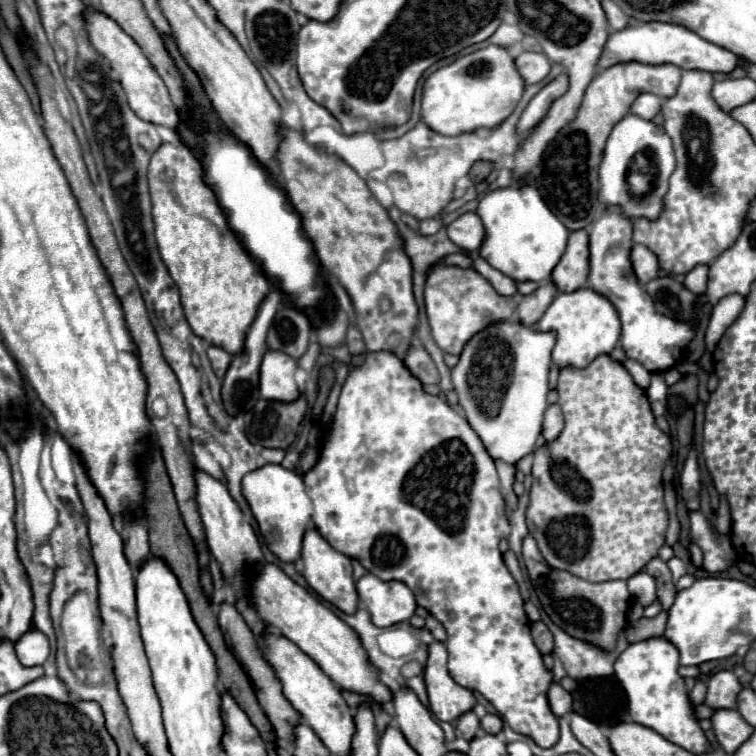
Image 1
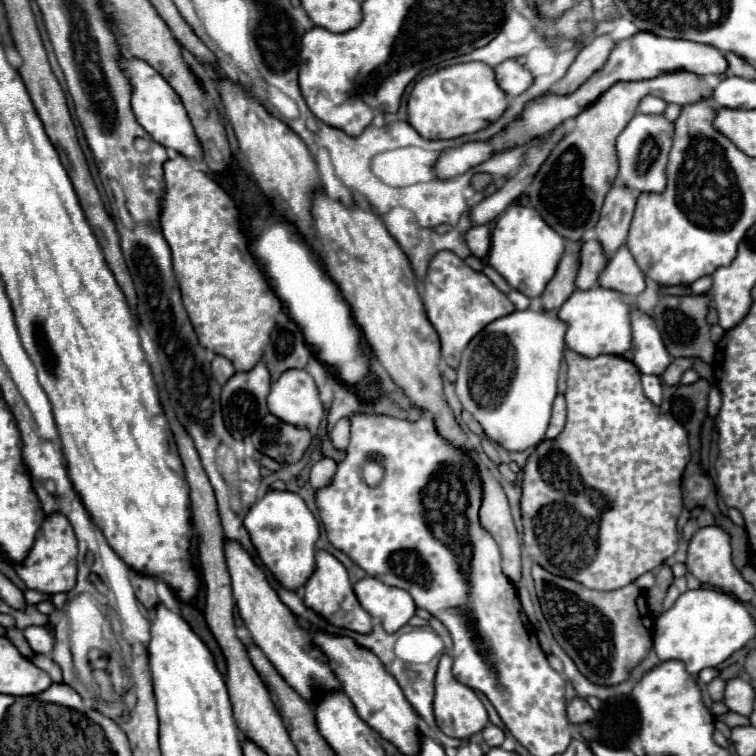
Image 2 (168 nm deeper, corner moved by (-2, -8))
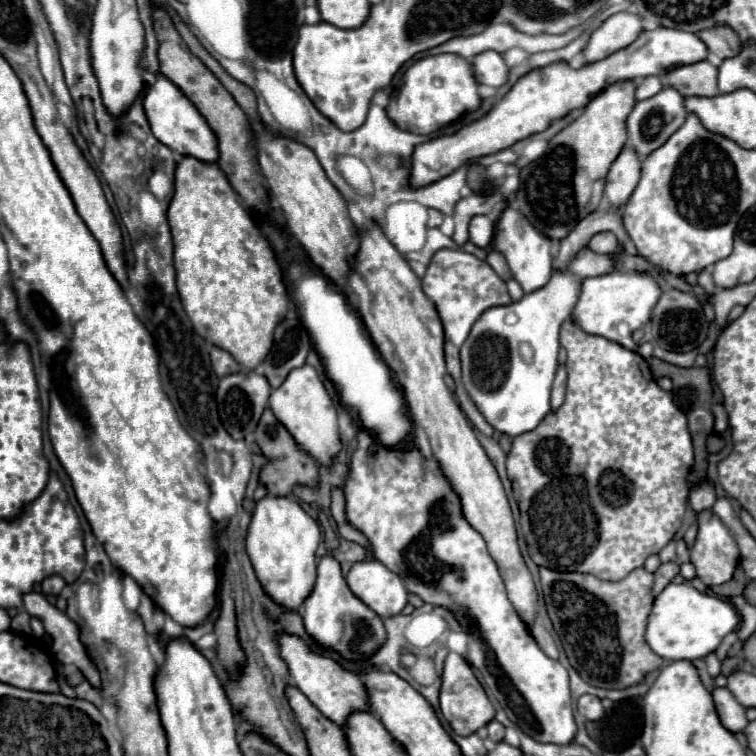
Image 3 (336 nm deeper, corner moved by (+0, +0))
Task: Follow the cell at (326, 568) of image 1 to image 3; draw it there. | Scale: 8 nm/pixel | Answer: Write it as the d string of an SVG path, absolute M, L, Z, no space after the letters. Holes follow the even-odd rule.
M327 554L319 560L317 584L315 584L311 596L305 600L301 616L303 616L307 634L319 646L333 650L347 660L367 660L387 640L383 620L349 590L345 578L341 574L341 566L331 554Z

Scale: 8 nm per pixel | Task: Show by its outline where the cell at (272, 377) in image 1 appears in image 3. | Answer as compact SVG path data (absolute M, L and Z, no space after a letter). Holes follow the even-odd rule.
M305 364L301 368L295 368L289 372L285 378L285 384L281 388L271 392L269 406L277 420L285 424L287 432L295 438L297 446L305 450L317 464L321 466L331 466L341 452L341 436L339 436L339 424L337 424L337 412L333 406L331 396L327 394L323 382L319 380L317 372L313 366Z

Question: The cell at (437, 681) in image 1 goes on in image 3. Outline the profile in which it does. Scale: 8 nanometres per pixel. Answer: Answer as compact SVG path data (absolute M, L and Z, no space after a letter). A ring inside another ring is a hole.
M449 652L447 660L445 660L443 686L441 686L441 696L439 698L441 698L441 712L443 712L443 716L447 718L447 722L451 724L451 728L459 736L475 734L479 728L487 726L495 718L495 708L493 708L491 700L487 698L483 686L475 678L471 666L465 662L463 656L459 656L455 652Z

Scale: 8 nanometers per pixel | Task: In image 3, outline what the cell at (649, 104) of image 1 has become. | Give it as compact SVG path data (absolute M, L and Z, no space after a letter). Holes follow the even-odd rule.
M647 76L647 78L639 80L637 90L635 90L635 98L637 100L645 100L649 96L655 96L661 88L663 88L663 82L661 82L659 76Z

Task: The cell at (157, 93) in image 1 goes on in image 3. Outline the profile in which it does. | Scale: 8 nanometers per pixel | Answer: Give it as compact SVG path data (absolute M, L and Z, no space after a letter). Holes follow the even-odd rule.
M157 76L157 82L147 88L143 108L147 114L147 120L151 124L151 130L159 142L169 146L171 150L179 152L181 156L193 156L201 162L217 162L219 148L217 148L217 136L207 124L207 120L201 116L201 112L191 104L191 100L165 76Z

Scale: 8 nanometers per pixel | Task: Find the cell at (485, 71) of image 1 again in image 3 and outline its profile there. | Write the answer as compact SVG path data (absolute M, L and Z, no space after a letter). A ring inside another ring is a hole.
M437 54L425 56L407 68L385 110L397 128L413 134L433 134L455 122L461 114L473 112L479 104L477 80L473 80L473 68L469 68L469 62L457 54Z

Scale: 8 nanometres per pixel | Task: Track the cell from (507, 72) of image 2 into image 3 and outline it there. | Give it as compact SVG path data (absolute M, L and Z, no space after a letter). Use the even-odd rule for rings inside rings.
M487 50L481 52L473 58L471 62L473 72L475 72L475 80L479 84L487 84L487 86L503 86L507 82L507 74L509 74L509 66L505 64L505 60L501 58L499 52Z

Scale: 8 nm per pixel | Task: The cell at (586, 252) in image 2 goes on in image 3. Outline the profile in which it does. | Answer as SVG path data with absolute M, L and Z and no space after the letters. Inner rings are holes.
M599 232L589 240L589 248L597 254L613 254L619 248L619 240L613 232Z

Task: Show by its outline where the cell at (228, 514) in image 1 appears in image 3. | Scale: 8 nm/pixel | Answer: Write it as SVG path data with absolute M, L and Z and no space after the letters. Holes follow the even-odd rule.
M281 636L281 656L289 664L289 672L293 672L293 684L335 724L345 726L353 712L369 712L369 696L359 676L343 670L331 658L311 652L301 638Z

